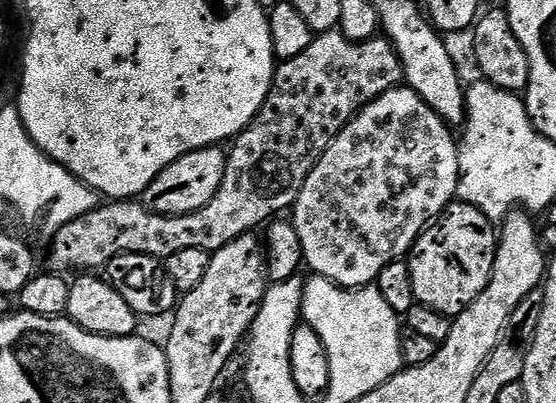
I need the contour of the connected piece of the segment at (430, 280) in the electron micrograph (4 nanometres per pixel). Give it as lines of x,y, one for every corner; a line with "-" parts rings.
460,200
452,202
411,249
409,261
416,303
448,316
460,314
485,292
493,272
496,245
497,226
485,212

